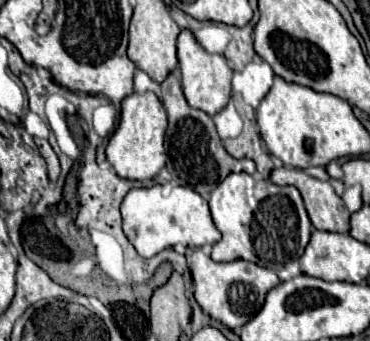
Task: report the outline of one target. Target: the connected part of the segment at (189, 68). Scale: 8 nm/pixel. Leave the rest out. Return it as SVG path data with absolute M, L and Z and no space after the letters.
M183 28L177 38L177 58L179 58L183 94L185 94L185 100L189 102L189 106L207 112L209 116L217 114L231 98L233 70L231 70L229 62L225 60L225 56L205 52L201 48L201 44L197 44L197 40L193 40L193 34L185 32L185 28Z

